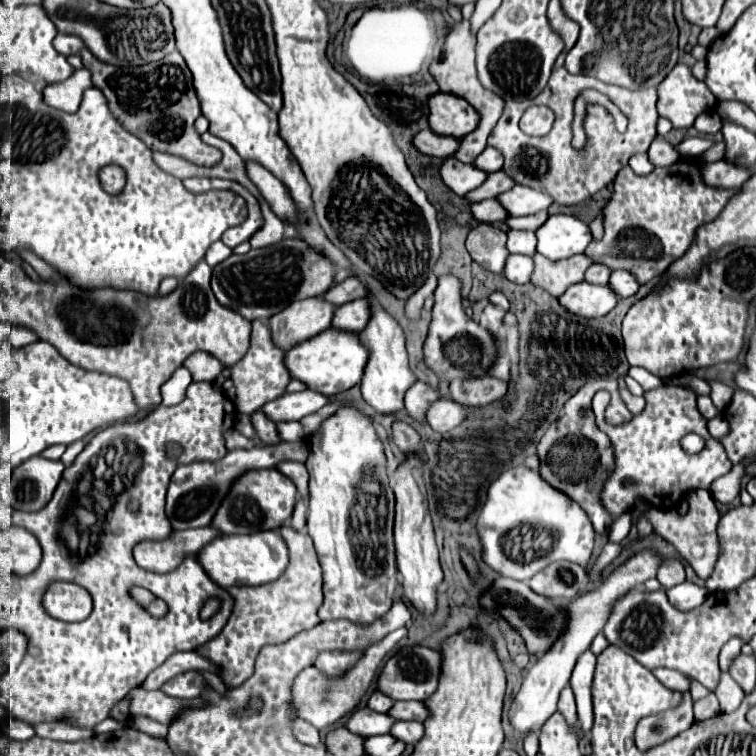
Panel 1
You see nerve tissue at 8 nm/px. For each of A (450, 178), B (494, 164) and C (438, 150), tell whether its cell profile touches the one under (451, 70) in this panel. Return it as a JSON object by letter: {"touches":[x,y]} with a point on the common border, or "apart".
{"A":{"touches":[461,160]},"B":{"touches":[478,155]},"C":{"touches":[457,148]}}

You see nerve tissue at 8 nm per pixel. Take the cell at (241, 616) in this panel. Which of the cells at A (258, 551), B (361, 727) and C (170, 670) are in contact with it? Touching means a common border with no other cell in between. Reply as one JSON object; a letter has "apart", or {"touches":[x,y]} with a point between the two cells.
{"A":{"touches":[273,580]},"B":"apart","C":{"touches":[208,660]}}

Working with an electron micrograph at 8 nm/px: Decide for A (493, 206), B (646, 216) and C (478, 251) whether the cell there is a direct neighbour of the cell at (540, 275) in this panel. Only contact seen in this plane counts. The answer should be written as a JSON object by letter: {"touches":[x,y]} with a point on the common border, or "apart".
{"A":"apart","B":{"touches":[589,257]},"C":"apart"}

